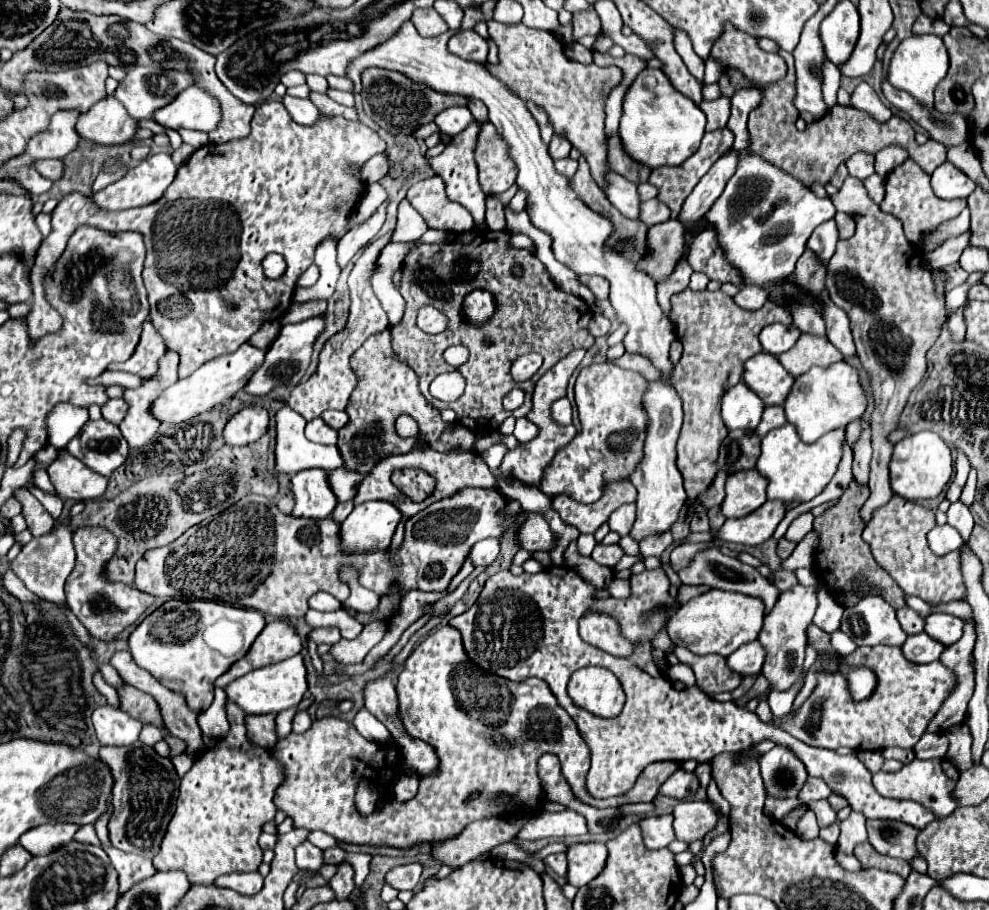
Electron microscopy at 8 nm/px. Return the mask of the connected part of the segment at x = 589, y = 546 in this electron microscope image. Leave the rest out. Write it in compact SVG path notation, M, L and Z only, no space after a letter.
M579 534L579 538L577 538L577 546L579 546L579 554L581 556L591 556L595 544L597 542L595 542L593 534Z

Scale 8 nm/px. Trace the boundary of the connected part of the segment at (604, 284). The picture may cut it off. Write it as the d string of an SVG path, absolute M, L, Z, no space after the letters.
M581 276L581 282L587 284L599 300L609 298L609 282L605 278L601 278L601 276Z

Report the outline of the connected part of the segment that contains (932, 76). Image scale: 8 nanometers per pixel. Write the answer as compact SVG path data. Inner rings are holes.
M909 36L895 50L891 64L889 64L887 80L895 88L915 94L917 100L925 102L929 106L929 110L932 110L935 86L947 76L947 70L949 70L949 54L947 54L947 48L939 36Z

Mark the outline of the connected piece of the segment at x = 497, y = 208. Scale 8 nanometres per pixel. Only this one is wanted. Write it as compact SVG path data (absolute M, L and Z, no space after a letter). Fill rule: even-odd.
M495 194L487 196L487 226L489 230L505 230L505 216L503 216L503 204Z

